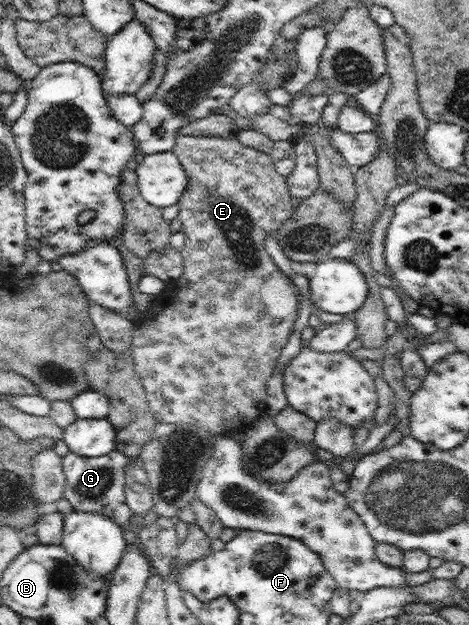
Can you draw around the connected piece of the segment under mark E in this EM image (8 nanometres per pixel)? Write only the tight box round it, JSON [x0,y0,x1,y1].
[132,136,300,434]

